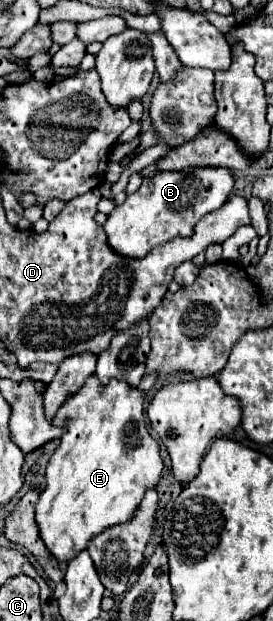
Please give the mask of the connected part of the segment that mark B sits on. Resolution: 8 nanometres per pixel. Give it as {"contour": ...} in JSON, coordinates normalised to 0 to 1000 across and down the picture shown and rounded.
{"contour":[[[718,267],[689,274],[564,274],[557,283],[535,283],[513,306],[491,312],[469,312],[462,325],[425,332],[410,345],[396,345],[396,354],[381,361],[381,370],[396,377],[396,390],[432,409],[476,412],[476,415],[527,415],[557,399],[608,393],[637,383],[689,383],[711,377],[718,357],[733,357],[755,345],[799,338],[821,332],[835,316],[857,303],[857,283],[842,271],[769,271],[769,267]]]}

